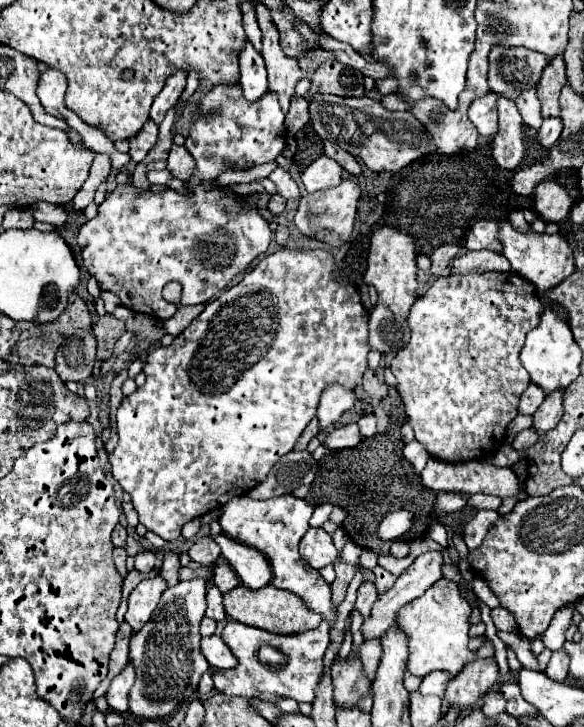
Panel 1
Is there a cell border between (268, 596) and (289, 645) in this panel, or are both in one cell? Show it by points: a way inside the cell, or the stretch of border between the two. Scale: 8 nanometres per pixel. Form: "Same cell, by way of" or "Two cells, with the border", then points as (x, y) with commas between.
Two cells, with the border (228, 619), (279, 635), (294, 635), (307, 632), (308, 630), (315, 630), (323, 621)

